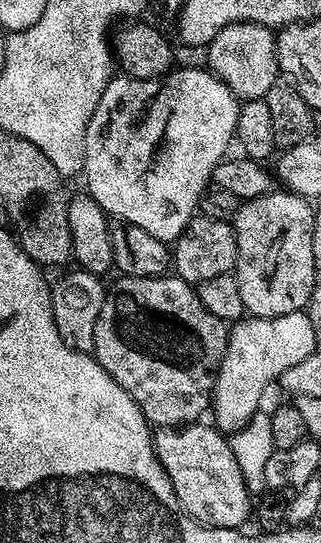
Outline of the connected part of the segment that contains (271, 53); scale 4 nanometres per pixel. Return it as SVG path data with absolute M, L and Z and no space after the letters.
M255 22L228 24L205 47L205 65L239 100L265 98L268 88L280 81L276 34L271 27Z

